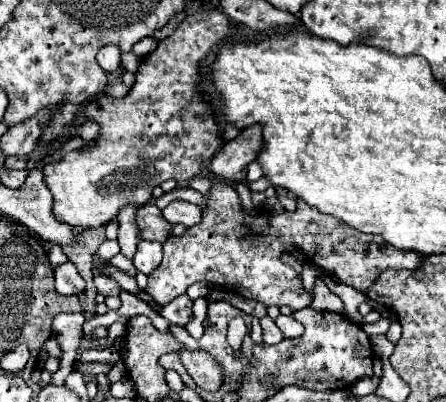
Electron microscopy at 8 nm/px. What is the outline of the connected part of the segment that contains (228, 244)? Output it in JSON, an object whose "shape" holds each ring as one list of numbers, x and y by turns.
{"shape":[[213,179,211,193,205,201,203,223,189,227,181,237,167,239,163,245,163,261,159,269,149,275,145,291,159,305,167,305,183,295,191,283,209,281,213,285,225,285,227,289,267,307,287,305,293,311,303,309,312,303,313,296,303,286,301,278,297,278,295,270,281,261,281,253,289,249,301,249,307,261,315,267,333,271,343,283,359,291,367,291,373,279,377,279,377,271,401,267,413,269,421,263,419,255,389,247,381,235,353,231,339,219,305,205,301,199,297,199,295,213,285,211,281,215,271,215,263,211,261,215,247,215,241,211,235,189]]}

